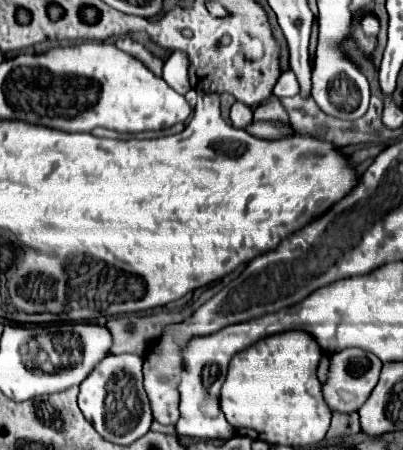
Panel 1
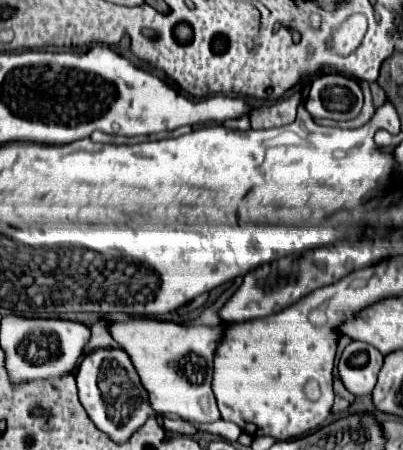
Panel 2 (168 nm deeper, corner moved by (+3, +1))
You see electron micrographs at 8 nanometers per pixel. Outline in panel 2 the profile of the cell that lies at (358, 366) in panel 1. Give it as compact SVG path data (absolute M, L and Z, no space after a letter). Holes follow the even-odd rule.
M352 341L340 355L338 375L344 387L354 397L370 395L376 385L376 377L382 367L382 361L384 361L382 353L372 345L362 341Z

